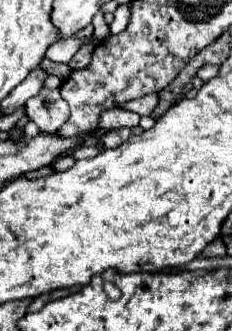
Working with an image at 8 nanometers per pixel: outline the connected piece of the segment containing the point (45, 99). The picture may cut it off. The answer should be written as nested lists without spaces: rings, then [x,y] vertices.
[[[45,88],[39,96],[27,100],[27,116],[45,134],[55,134],[69,116],[69,104],[61,98],[59,90]]]

